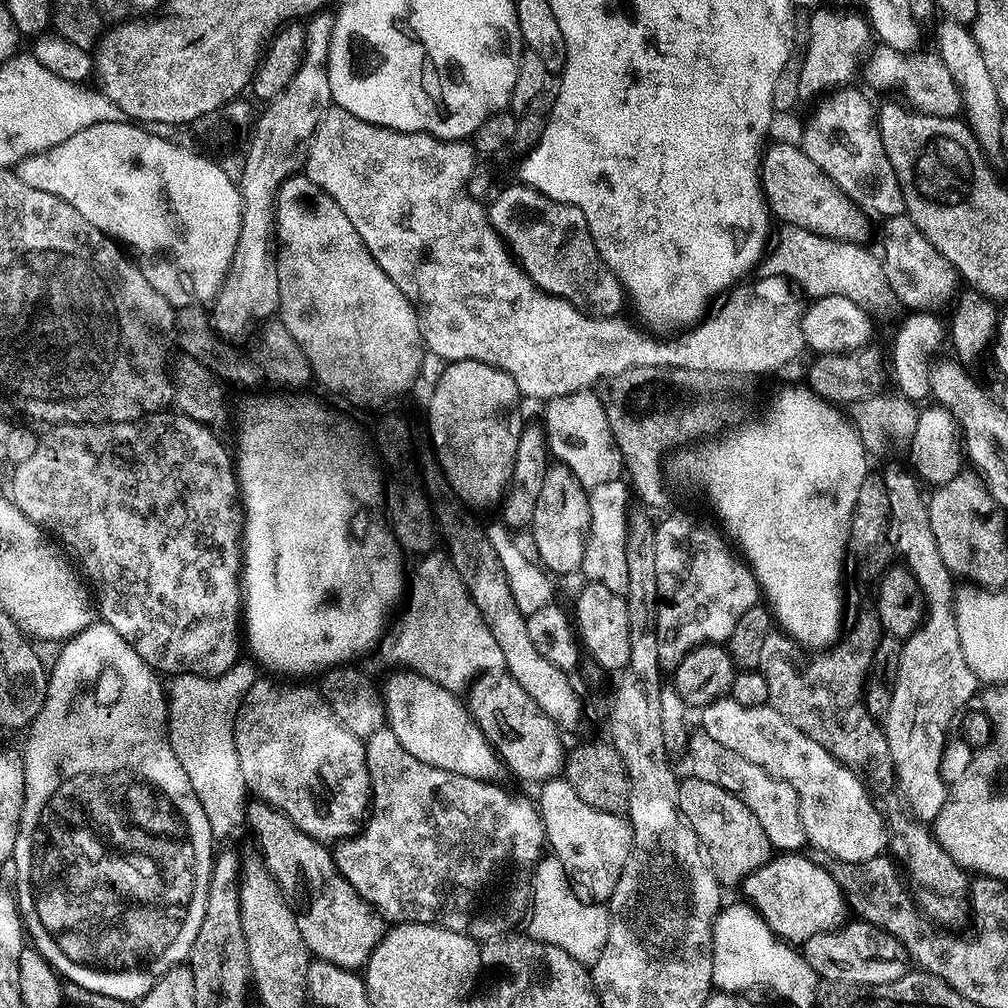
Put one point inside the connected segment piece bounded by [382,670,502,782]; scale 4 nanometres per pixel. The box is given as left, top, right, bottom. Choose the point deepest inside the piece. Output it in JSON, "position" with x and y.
{"position":[429,720]}

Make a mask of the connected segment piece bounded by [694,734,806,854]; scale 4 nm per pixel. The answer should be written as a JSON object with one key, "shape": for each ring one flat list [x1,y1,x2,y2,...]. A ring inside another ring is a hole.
{"shape":[[700,734,694,740,694,748,704,752,698,756,699,767,695,769,695,776,706,782,714,782,714,786,722,786,726,791,732,792,740,800,744,801,750,810,762,822,765,828,774,830,774,844,781,853,792,854,806,844,804,835,804,820,800,817,800,796,790,786,790,782,774,778,762,766,754,766,750,758,742,758,742,754,734,754,734,750,729,750,727,746,722,746,722,742,714,742,711,737]]}

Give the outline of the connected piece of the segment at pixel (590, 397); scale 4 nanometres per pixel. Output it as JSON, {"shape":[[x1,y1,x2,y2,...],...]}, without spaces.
{"shape":[[595,391,571,392,547,401,544,428,553,457,567,465,589,490,599,484,621,479,625,471,624,460,616,445,614,424,604,409,604,401]]}

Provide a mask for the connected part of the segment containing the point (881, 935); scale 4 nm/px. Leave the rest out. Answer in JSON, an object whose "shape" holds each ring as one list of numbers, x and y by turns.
{"shape":[[845,922,838,928,832,928,829,932,814,934,814,938,803,941,802,954,807,957,817,977,824,976,828,982,842,984,885,984,902,978,910,970,910,953,903,942,884,928,867,922]]}

